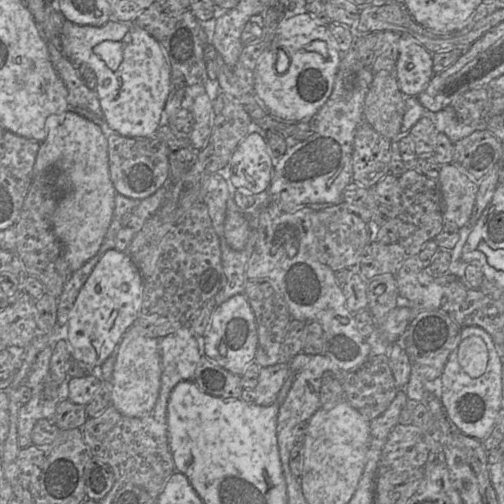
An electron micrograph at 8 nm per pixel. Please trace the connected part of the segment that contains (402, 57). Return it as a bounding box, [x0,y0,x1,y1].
[393,33,434,96]

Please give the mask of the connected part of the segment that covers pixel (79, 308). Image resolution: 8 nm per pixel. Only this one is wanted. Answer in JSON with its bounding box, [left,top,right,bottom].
[67,249,144,368]

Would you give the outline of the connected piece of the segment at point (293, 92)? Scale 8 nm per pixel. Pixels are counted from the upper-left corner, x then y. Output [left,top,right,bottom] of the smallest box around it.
[254,11,342,122]

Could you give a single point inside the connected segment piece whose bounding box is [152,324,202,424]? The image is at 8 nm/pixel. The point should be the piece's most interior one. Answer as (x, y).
(179, 352)

